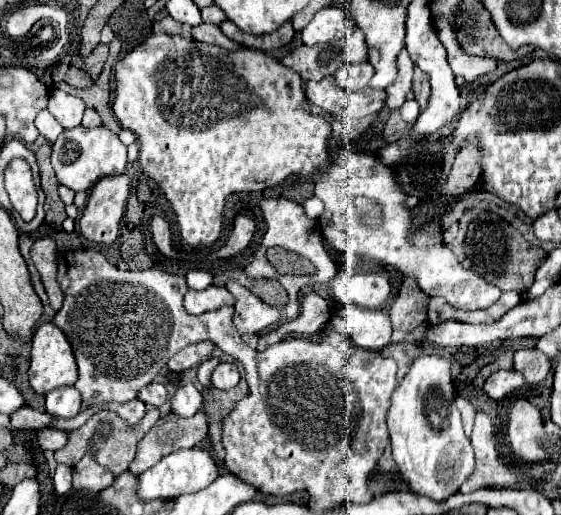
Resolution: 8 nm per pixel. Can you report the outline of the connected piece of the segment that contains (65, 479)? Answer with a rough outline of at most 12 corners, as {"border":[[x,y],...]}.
{"border":[[58,465],[54,487],[58,495],[72,489],[72,469]]}

